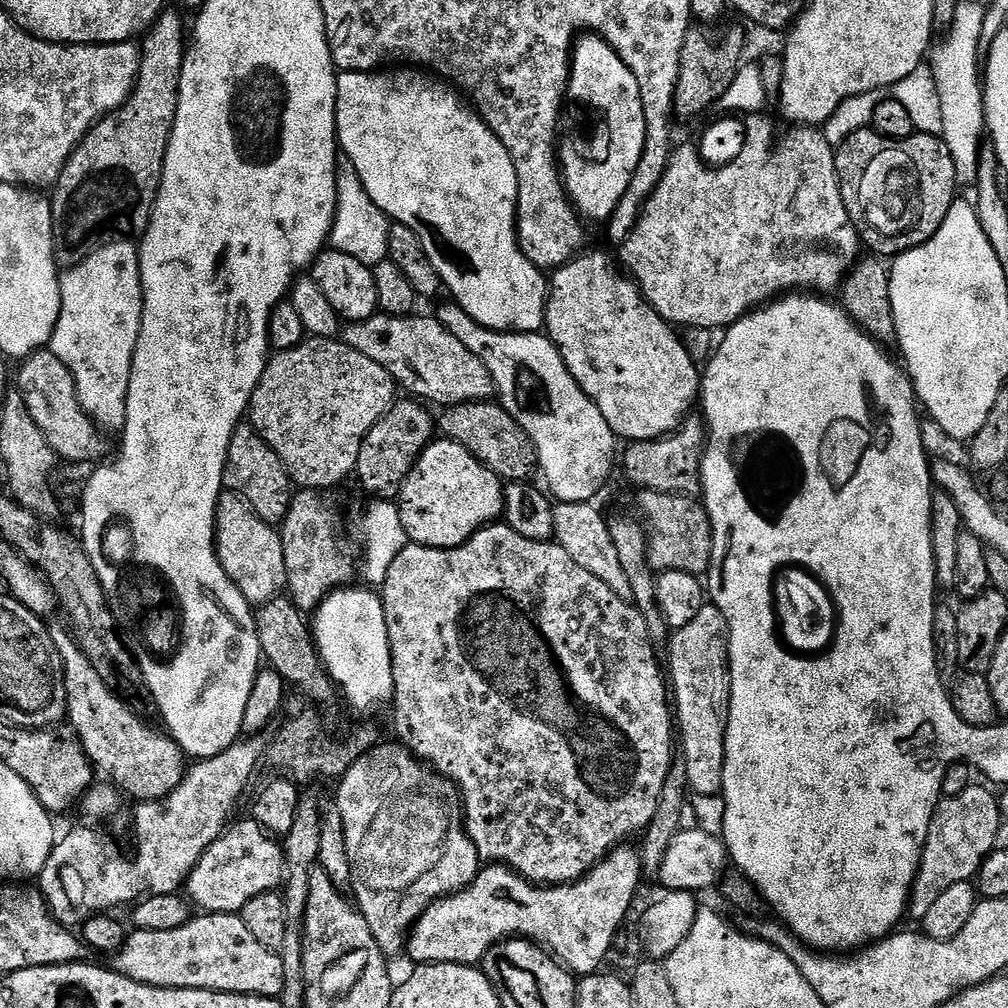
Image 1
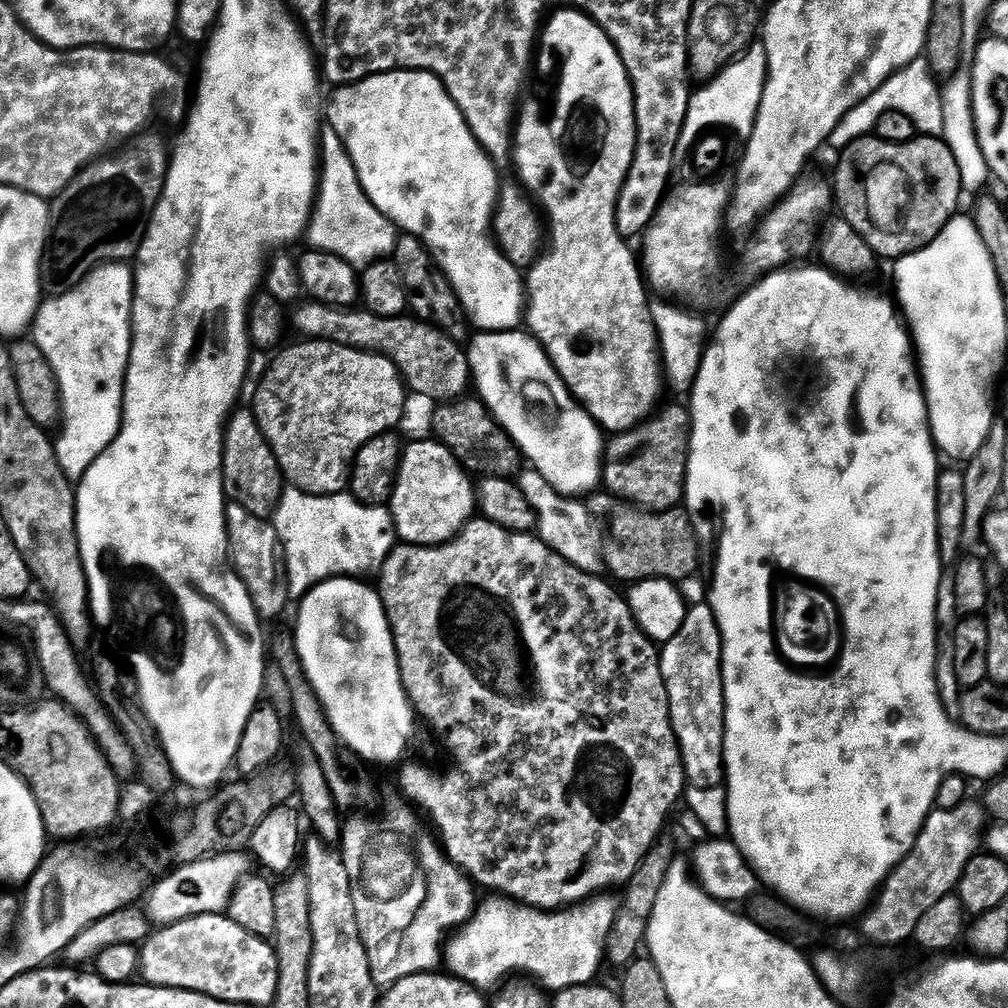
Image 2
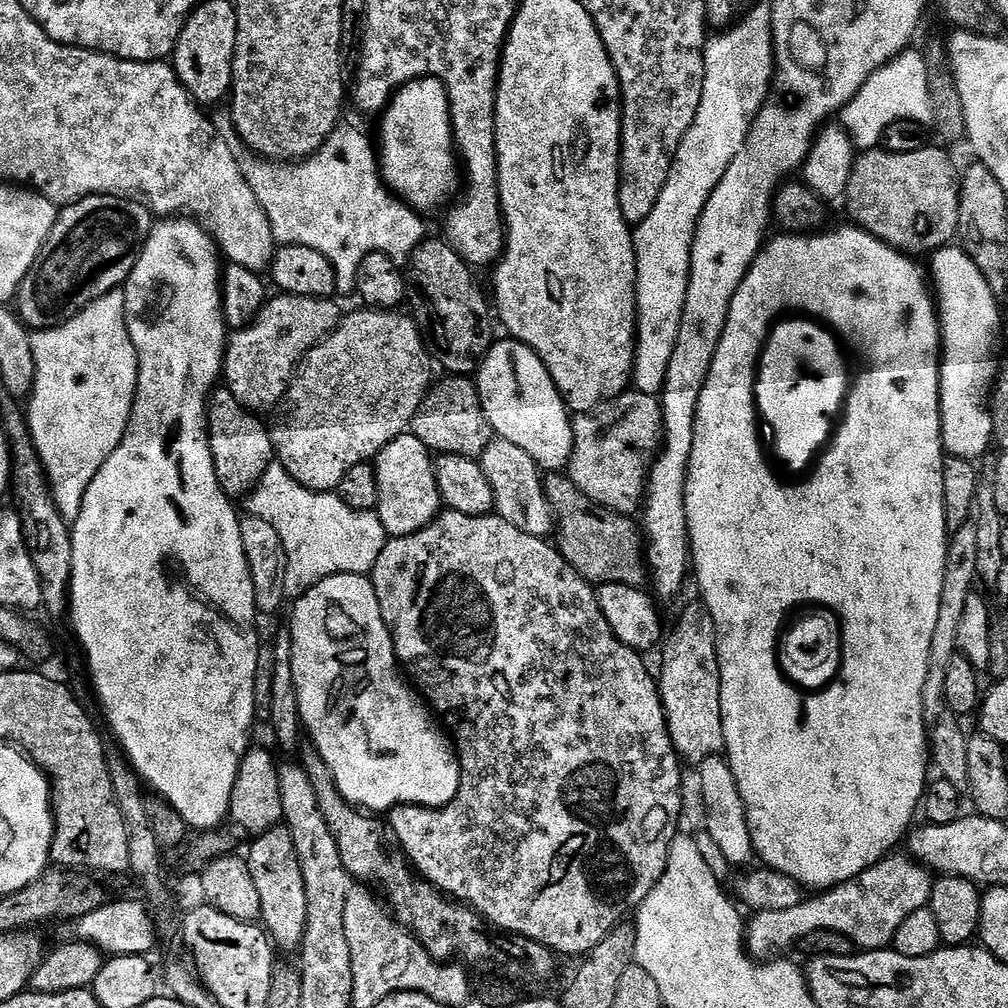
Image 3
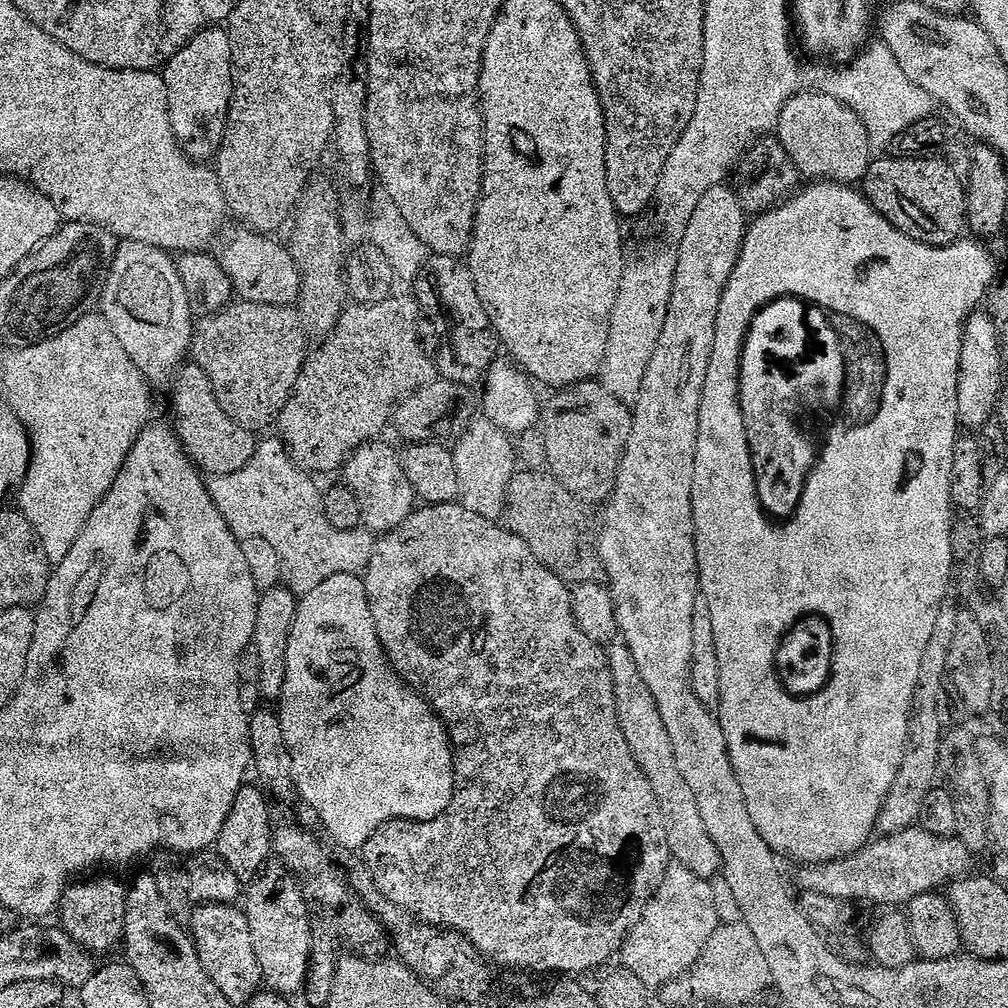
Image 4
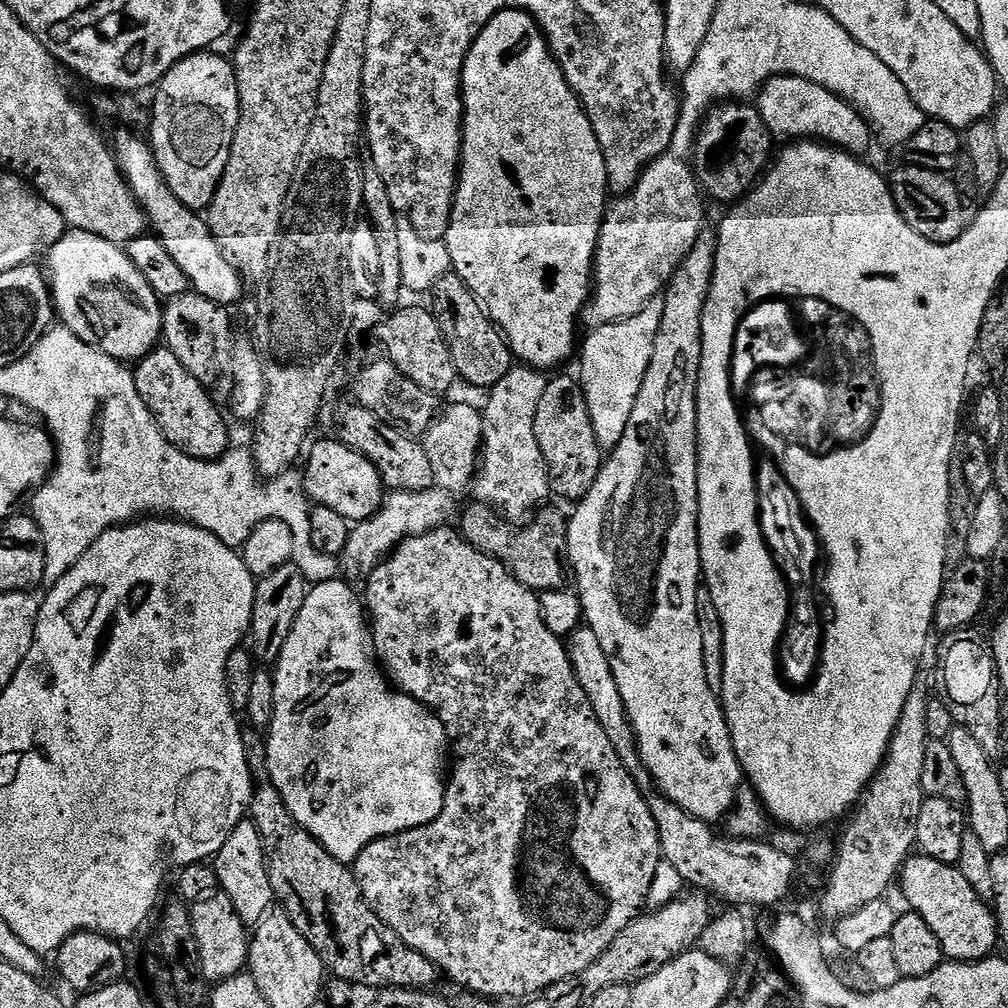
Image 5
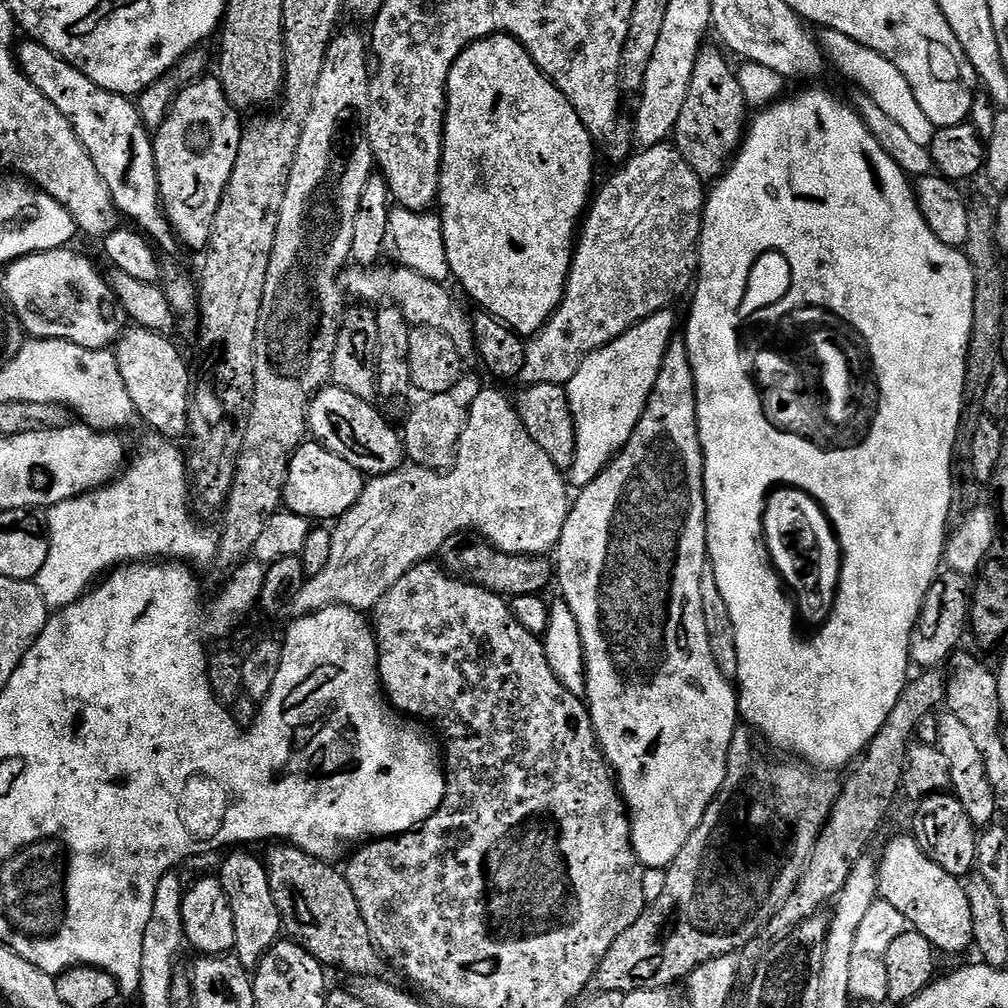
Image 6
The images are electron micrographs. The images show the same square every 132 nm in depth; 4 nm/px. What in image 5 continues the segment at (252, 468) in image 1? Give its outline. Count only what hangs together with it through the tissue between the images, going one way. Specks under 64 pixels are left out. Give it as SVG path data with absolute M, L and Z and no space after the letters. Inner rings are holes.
M157 346L153 348L150 355L135 365L134 375L136 385L142 394L142 398L148 403L148 409L152 411L156 425L162 430L162 434L178 450L182 450L186 455L193 456L199 460L218 460L225 452L229 451L228 444L228 424L224 421L222 413L216 409L214 401L208 397L209 389L182 362L178 362L178 354L174 354L167 346Z

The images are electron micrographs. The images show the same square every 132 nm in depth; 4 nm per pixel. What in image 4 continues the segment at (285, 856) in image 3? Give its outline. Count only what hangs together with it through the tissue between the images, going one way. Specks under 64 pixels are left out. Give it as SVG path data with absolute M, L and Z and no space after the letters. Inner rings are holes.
M272 862L265 867L264 871L260 873L259 876L255 877L251 881L250 887L252 889L247 889L246 892L246 900L248 896L248 905L243 905L242 911L245 916L248 917L248 925L250 926L250 934L251 938L253 939L254 943L254 952L258 956L258 962L260 969L263 971L263 976L265 979L265 983L267 984L267 987L271 991L279 992L281 995L287 995L292 996L293 993L300 991L307 985L307 978L308 978L308 964L309 964L309 958L312 956L312 934L314 931L314 923L312 924L312 920L310 917L308 917L308 908L310 909L310 901L307 896L304 894L303 887L299 880L296 879L295 876L292 875L291 872L288 871L287 868L284 867L283 864L279 862Z

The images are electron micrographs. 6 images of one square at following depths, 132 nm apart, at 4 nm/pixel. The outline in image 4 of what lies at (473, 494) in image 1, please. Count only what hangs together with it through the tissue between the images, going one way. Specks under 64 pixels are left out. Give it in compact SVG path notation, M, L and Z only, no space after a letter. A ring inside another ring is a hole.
M369 442L351 456L342 469L343 483L352 489L358 498L364 519L363 527L373 534L392 532L402 522L406 522L418 507L416 492L406 478L404 462L399 451L395 452L388 444Z

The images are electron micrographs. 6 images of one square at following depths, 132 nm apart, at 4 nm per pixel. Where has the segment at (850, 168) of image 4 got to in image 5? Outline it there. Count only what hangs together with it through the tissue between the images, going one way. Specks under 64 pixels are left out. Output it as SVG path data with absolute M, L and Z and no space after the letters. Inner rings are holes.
M784 75L775 76L763 85L756 98L756 110L762 114L763 121L774 136L782 135L786 140L813 140L821 143L831 144L833 147L843 149L852 155L864 156L869 150L874 134L871 125L864 119L856 108L845 102L840 96L810 82L809 79L798 78L797 76Z

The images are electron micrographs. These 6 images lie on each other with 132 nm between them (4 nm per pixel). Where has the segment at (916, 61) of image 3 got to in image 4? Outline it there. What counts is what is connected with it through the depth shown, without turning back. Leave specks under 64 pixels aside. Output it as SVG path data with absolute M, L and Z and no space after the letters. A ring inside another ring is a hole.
M876 40L869 43L847 66L824 67L828 68L820 68L816 72L817 78L820 79L819 91L844 103L862 120L873 150L887 150L890 142L894 142L894 138L898 138L898 134L902 134L908 128L913 128L919 120L929 119L933 115L934 101L930 93L922 90L914 82L910 82L910 78L906 78L906 70L902 70L902 66L898 66L898 58L894 58L891 50L881 41Z

